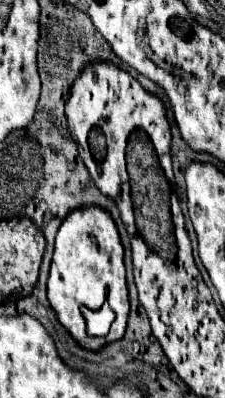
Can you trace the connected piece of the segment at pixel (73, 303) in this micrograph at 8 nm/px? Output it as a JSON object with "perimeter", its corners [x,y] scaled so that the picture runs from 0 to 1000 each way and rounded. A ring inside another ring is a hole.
{"perimeter":[[[431,520],[342,525],[307,535],[298,550],[271,560],[244,601],[244,636],[236,636],[218,706],[209,706],[209,751],[262,812],[316,837],[316,847],[351,862],[351,872],[396,882],[440,882],[467,867],[547,847],[564,822],[564,791],[573,791],[547,616],[529,606],[520,570],[476,530]],[[467,751],[484,751],[493,771],[520,786],[520,802],[502,807],[502,822],[476,847],[396,847],[378,837],[360,771],[396,771],[431,781],[449,776]]]}

